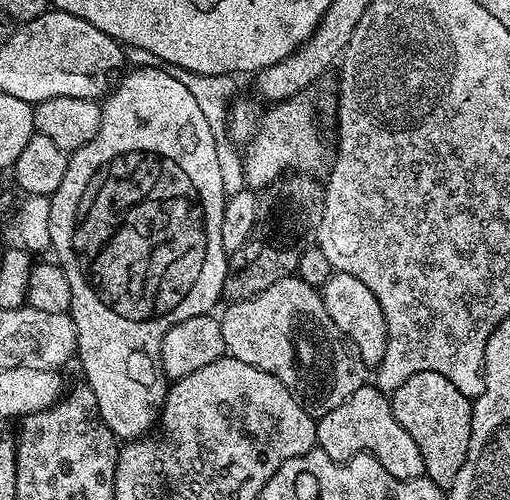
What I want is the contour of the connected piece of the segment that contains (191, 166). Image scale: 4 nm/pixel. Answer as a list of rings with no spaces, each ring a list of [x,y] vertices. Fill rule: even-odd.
[[[158,64],[127,69],[117,79],[113,89],[105,95],[101,108],[100,130],[91,142],[69,155],[68,172],[64,172],[64,181],[60,183],[60,188],[56,188],[56,192],[50,195],[49,231],[52,253],[55,254],[53,257],[57,265],[61,266],[64,276],[68,276],[68,284],[72,284],[72,304],[68,313],[76,324],[76,358],[77,361],[82,361],[82,370],[86,373],[85,385],[89,386],[94,394],[100,416],[108,424],[114,437],[119,440],[133,440],[149,435],[155,429],[162,405],[166,403],[168,386],[162,373],[160,344],[168,328],[180,324],[180,320],[192,320],[192,316],[211,313],[210,302],[223,297],[228,255],[221,246],[220,220],[224,220],[228,196],[221,183],[220,164],[216,160],[218,149],[214,143],[212,128],[208,128],[208,120],[204,117],[200,104],[196,104],[192,92],[188,92],[188,88],[184,88],[184,84],[180,84],[180,80],[176,80],[176,76],[169,69]]]

